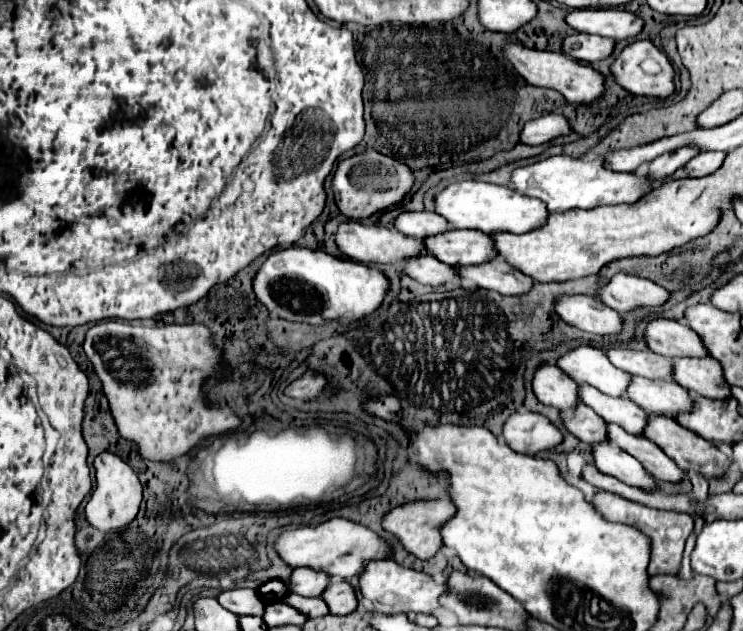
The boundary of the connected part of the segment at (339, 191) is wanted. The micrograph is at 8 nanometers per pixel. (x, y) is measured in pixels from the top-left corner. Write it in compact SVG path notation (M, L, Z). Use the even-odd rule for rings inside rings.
M375 150L341 160L337 164L337 170L335 170L333 180L331 180L337 208L347 218L355 218L355 220L367 218L375 212L381 212L381 210L395 206L397 202L403 200L403 196L409 192L411 186L413 186L413 172L409 170L409 166L405 166L389 156L383 156Z

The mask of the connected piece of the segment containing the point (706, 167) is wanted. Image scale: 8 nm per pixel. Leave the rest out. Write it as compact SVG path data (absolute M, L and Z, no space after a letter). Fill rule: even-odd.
M699 152L699 156L693 156L683 168L677 170L677 176L707 176L709 172L715 172L723 164L725 152Z

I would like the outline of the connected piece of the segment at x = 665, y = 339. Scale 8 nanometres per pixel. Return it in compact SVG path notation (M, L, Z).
M655 318L645 326L645 344L665 356L665 358L681 358L681 356L703 356L707 350L703 348L701 338L683 322Z

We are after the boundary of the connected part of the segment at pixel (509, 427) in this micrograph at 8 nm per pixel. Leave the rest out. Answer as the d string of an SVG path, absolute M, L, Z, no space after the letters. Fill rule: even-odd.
M515 412L503 424L503 438L515 450L531 454L557 446L561 442L561 432L541 414L535 412Z

